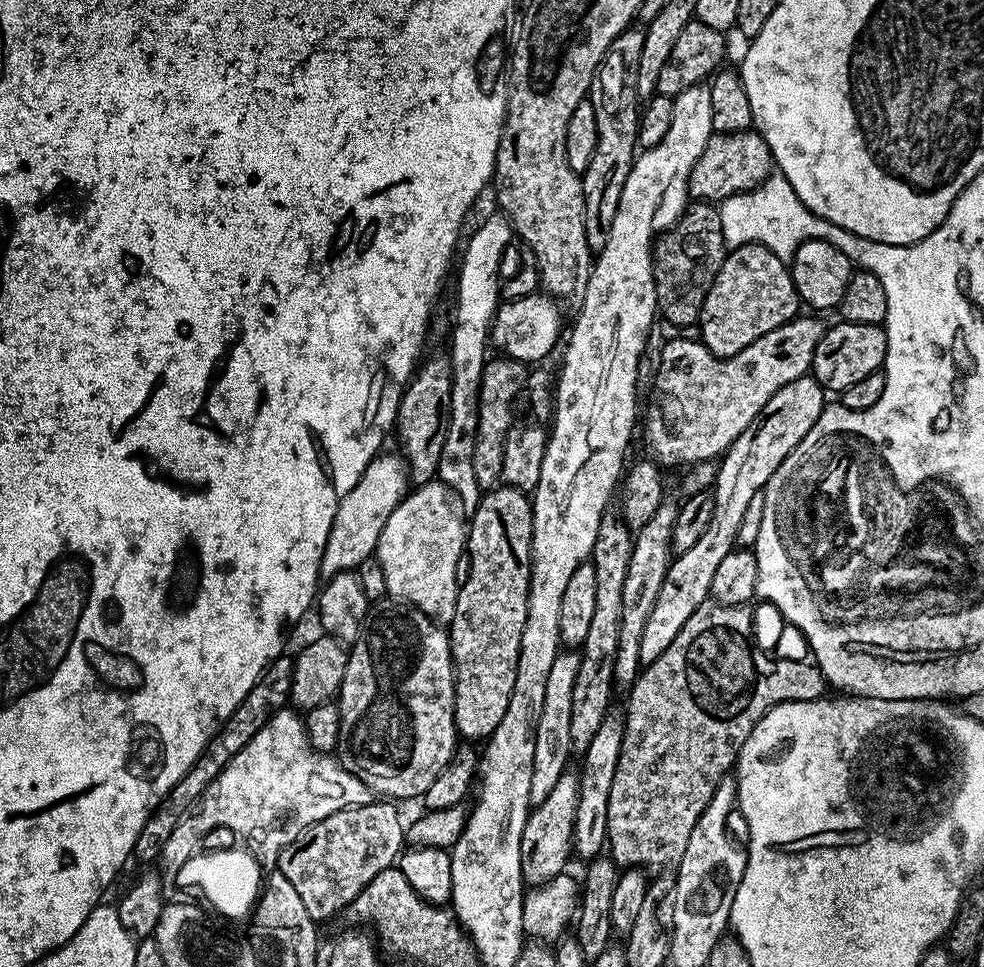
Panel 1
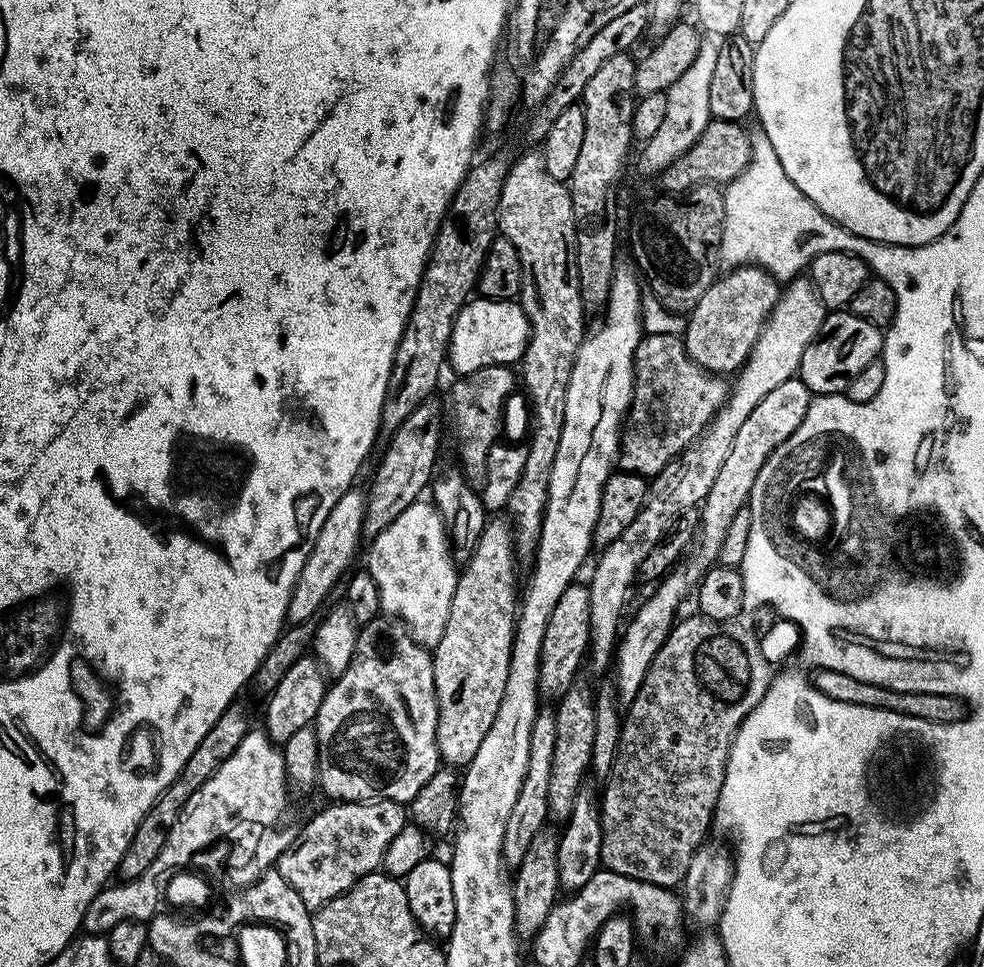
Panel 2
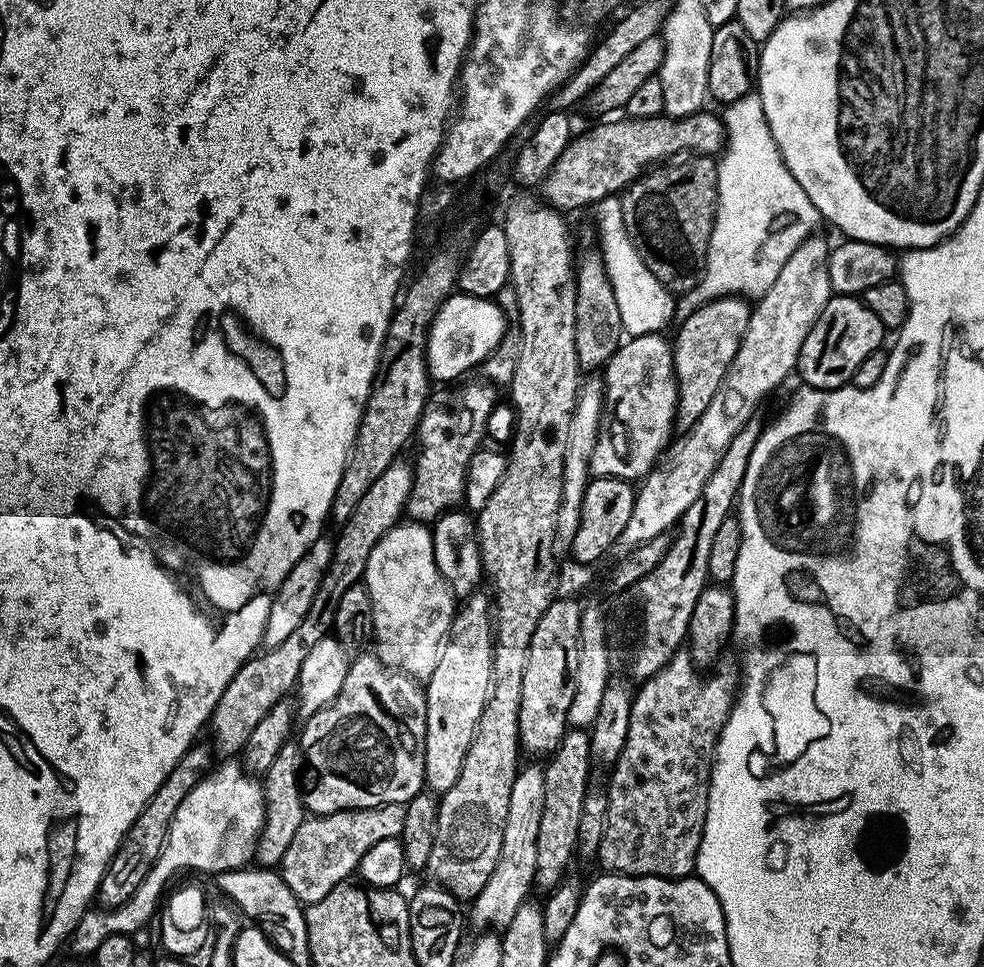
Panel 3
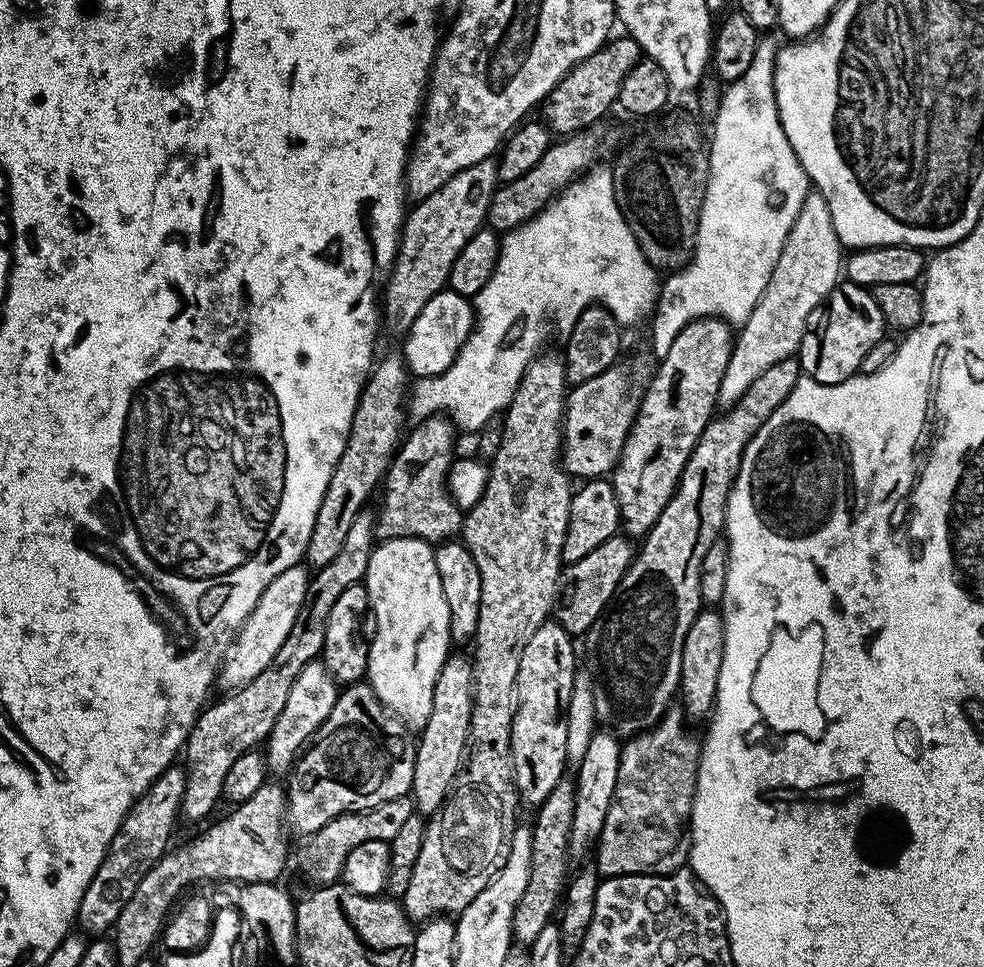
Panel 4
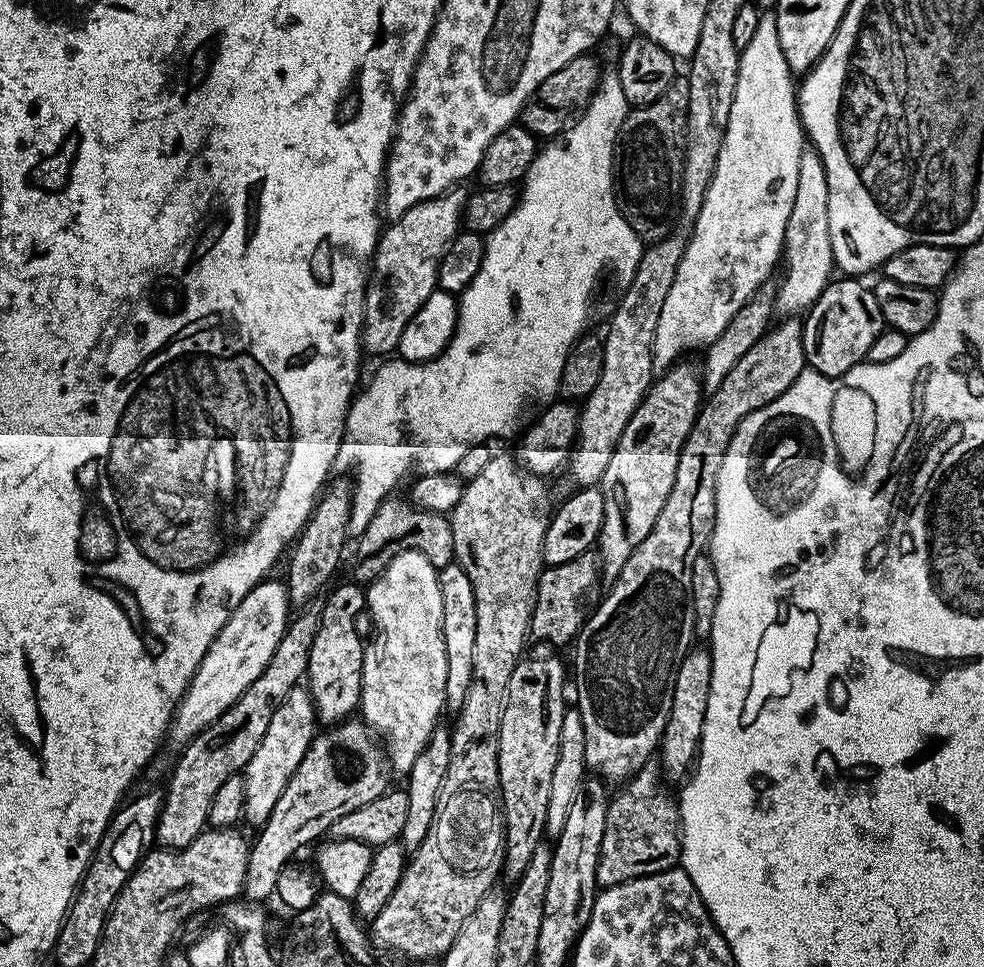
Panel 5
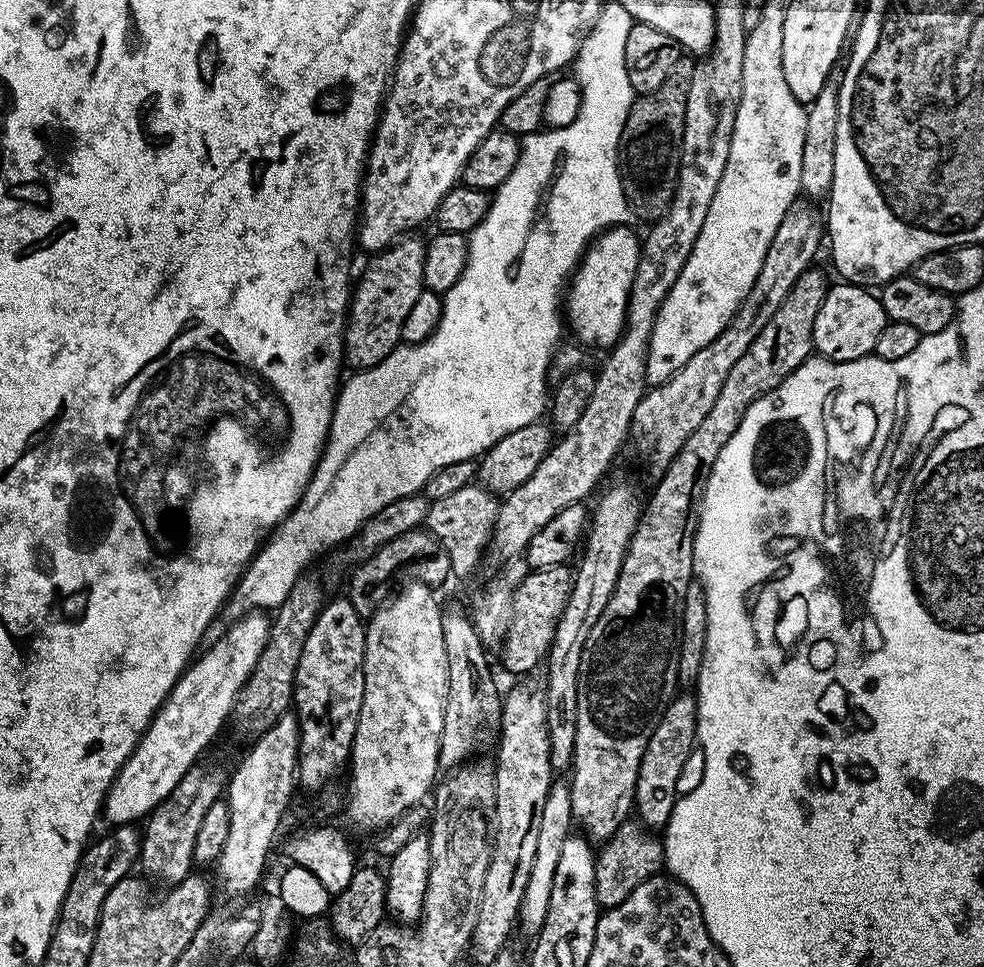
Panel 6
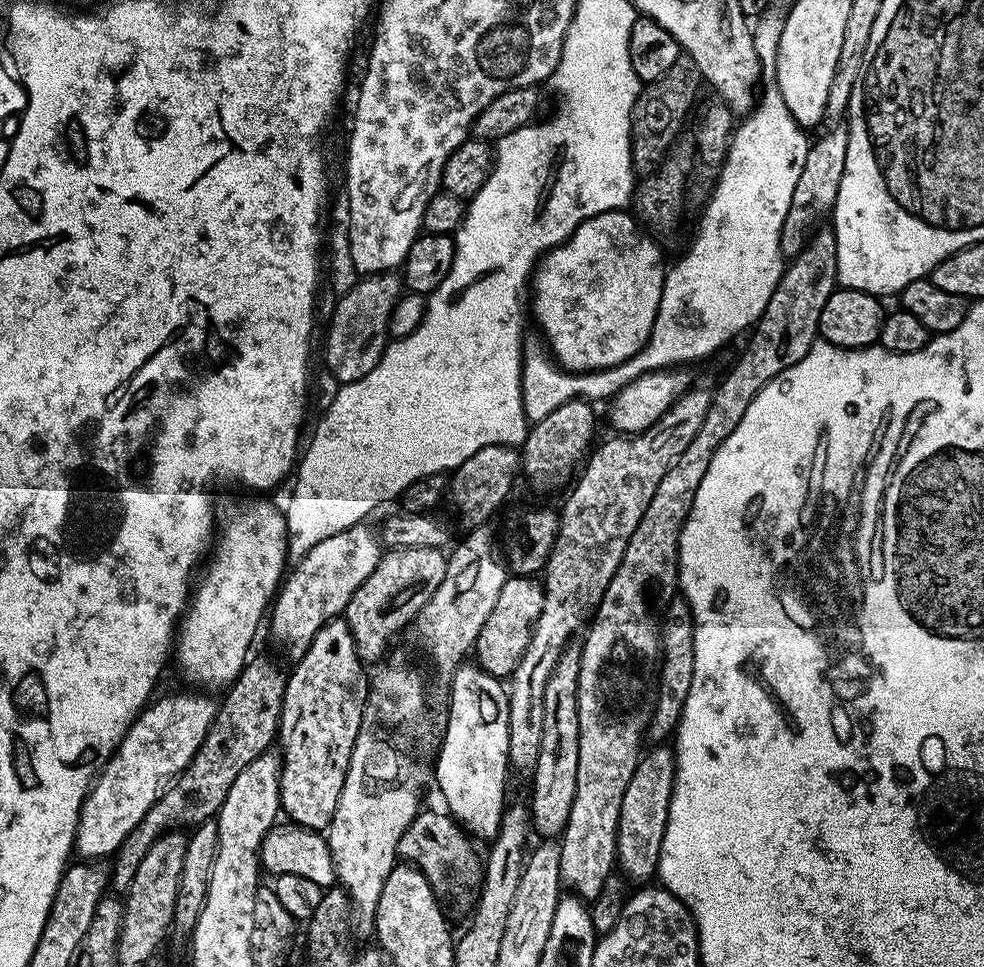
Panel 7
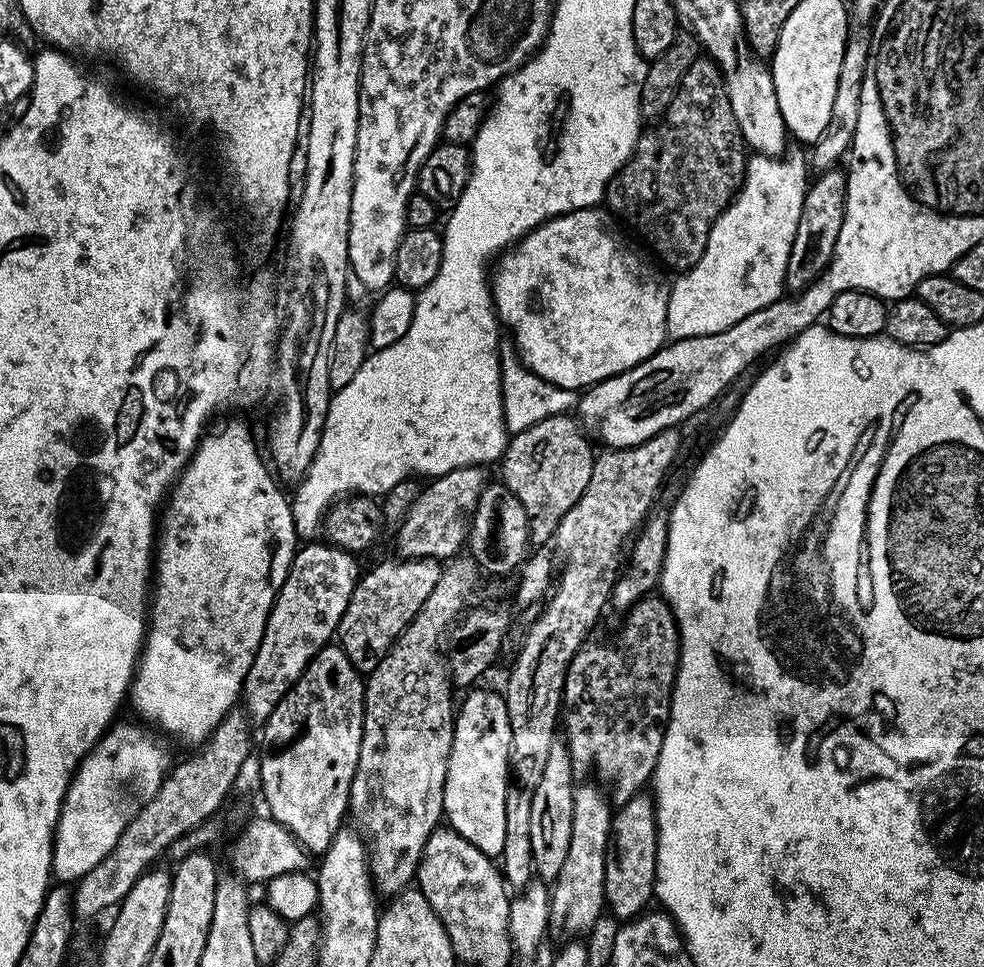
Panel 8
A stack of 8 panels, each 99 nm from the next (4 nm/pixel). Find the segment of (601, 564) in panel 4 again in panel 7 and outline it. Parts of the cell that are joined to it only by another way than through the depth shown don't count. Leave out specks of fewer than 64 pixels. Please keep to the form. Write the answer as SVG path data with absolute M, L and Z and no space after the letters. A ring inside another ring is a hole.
M513 575L505 579L502 591L498 593L498 602L494 602L494 610L490 610L490 618L486 618L476 639L474 660L482 670L486 670L486 674L497 678L511 677L518 662L522 662L522 654L526 654L526 646L530 646L543 601L544 586L539 579Z

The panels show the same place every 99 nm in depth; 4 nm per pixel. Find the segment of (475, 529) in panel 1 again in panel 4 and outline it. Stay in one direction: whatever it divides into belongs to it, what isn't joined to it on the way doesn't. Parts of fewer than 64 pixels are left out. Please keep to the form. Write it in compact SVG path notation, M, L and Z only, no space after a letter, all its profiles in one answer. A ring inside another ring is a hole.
M449 655L434 686L434 706L430 706L430 718L426 726L419 729L420 741L414 744L416 757L410 799L415 811L425 818L431 818L440 811L456 775L460 773L466 755L471 713L472 661L467 655Z

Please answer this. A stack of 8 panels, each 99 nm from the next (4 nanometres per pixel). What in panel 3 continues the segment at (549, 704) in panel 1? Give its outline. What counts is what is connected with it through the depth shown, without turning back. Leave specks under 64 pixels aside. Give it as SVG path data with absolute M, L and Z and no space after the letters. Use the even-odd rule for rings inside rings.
M539 763L528 764L517 771L514 786L510 790L510 810L506 810L506 830L502 832L502 854L498 854L498 866L494 866L494 874L490 874L490 882L486 882L477 891L476 899L470 904L470 920L476 924L497 924L502 930L514 918L518 906L529 899L528 887L533 887L536 878L536 863L538 862L538 825L542 819L542 801L546 795L544 785L544 769Z

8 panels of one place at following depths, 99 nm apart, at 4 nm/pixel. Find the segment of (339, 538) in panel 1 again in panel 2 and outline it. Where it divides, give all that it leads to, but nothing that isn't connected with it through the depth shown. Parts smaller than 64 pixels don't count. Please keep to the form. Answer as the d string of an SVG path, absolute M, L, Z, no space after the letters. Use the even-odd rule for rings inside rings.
M356 491L344 492L342 498L334 502L330 514L326 514L326 522L322 522L322 530L318 530L318 538L302 566L302 574L298 574L298 582L290 598L288 620L292 624L309 623L325 607L324 599L335 590L336 583L340 579L341 583L346 573L353 567L352 559L355 558L356 551L360 548L360 540L362 541L364 536L364 505L366 503L365 493Z

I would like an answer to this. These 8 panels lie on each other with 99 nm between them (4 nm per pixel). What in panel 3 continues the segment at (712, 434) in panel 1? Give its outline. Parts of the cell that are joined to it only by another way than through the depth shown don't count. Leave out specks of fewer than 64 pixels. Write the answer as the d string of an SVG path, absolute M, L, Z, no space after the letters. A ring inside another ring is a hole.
M646 334L625 339L620 349L603 366L604 410L600 417L600 429L596 433L594 450L588 463L588 471L593 477L609 476L639 481L656 467L662 453L669 447L676 423L676 371L672 344L664 341L664 338L660 334Z

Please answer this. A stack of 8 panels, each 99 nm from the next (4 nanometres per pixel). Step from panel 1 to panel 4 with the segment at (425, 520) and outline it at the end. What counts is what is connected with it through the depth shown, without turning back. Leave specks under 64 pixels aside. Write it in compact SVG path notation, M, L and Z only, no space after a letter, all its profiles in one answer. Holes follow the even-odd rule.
M412 536L377 543L372 549L362 583L368 591L371 615L376 615L376 633L370 636L368 646L366 683L384 703L384 707L389 708L408 729L424 728L430 718L430 706L434 706L434 686L438 682L438 674L450 655L452 638L450 606L446 606L446 597L442 595L433 545Z

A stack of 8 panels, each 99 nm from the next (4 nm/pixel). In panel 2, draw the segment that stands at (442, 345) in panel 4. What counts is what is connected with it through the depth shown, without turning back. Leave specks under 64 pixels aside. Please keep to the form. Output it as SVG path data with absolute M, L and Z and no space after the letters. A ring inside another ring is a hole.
M472 298L462 306L454 322L448 343L447 363L460 376L482 370L482 366L491 364L512 366L523 361L527 345L528 319L516 300Z

